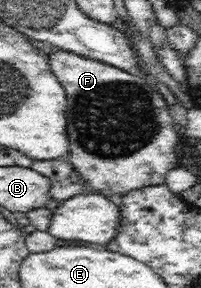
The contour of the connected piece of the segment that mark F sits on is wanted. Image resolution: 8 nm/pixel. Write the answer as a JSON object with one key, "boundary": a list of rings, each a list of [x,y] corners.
{"boundary":[[[67,50],[52,51],[48,57],[48,64],[67,93],[71,153],[66,158],[73,164],[77,174],[85,180],[85,185],[93,187],[93,192],[109,198],[111,195],[124,196],[140,187],[166,183],[168,171],[180,165],[177,143],[182,134],[169,114],[168,103],[158,89],[147,82],[144,75],[131,74],[108,63]]]}

